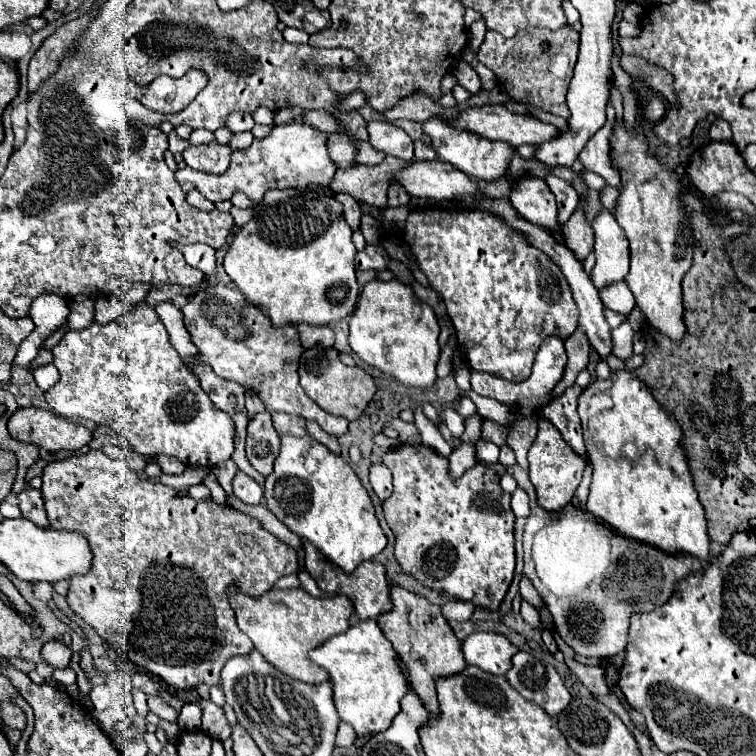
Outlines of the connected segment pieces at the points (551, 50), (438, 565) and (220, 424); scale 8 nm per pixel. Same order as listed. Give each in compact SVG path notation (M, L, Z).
M571 26L559 30L545 28L525 28L513 38L503 38L493 30L487 30L485 42L481 44L477 58L489 70L495 72L499 86L517 102L527 102L543 112L567 118L569 108L565 104L565 94L569 80L573 76L573 66L579 54L579 34Z
M403 444L385 454L383 464L393 472L393 494L383 502L389 528L395 534L395 558L401 568L425 586L451 598L473 602L475 606L497 610L503 602L515 570L515 538L511 512L511 494L499 486L499 474L477 462L461 478L449 476L449 460L425 446Z
M139 304L139 306L129 308L123 316L119 316L117 320L111 320L109 324L91 324L91 326L87 326L87 328L83 328L83 330L69 330L69 332L61 338L61 342L59 342L51 352L53 352L53 356L55 356L53 364L57 366L61 378L59 378L59 382L57 382L55 386L51 386L51 388L45 392L45 400L47 400L47 404L51 406L51 410L53 410L55 414L59 414L59 416L63 416L63 418L71 418L71 420L83 418L83 420L93 420L93 422L99 424L99 426L109 426L109 428L113 428L119 436L127 438L127 440L133 444L135 452L147 454L147 456L153 456L153 454L175 456L175 458L179 458L185 466L213 468L213 466L217 466L219 462L231 458L231 454L233 454L233 434L235 434L233 422L229 420L229 416L227 416L223 410L219 410L219 408L215 408L215 404L211 404L211 400L205 396L203 388L199 386L199 380L195 380L195 376L183 366L183 362L179 360L179 354L175 352L175 348L171 348L171 344L169 344L169 340L167 340L167 330L163 328L163 322L159 320L155 308L151 308L151 306L147 306L147 304Z

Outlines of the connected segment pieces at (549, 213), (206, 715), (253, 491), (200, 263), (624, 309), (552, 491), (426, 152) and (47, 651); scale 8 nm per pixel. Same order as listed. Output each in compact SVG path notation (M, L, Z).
M531 176L531 180L523 180L523 184L515 184L515 188L511 188L509 200L513 208L531 224L537 224L551 232L561 230L561 224L557 220L555 196L543 178Z
M201 700L203 706L203 726L201 730L207 732L215 740L227 740L231 736L231 726L225 718L221 706L215 706L211 700Z
M243 472L235 474L235 478L233 478L233 492L245 504L261 504L263 502L263 488L259 484L255 484L255 480L251 480Z
M189 244L187 248L183 248L185 260L203 270L207 276L211 276L215 272L215 250L207 244Z
M613 282L605 288L601 288L599 298L605 308L619 312L619 314L625 314L625 316L635 308L635 298L625 282Z
M541 420L539 434L529 450L529 476L537 492L537 504L547 512L561 512L563 506L567 506L573 500L583 470L585 470L583 458L571 452L571 446L565 444L565 440L559 436L559 430L551 422Z
M415 142L415 158L417 160L435 160L437 154L431 146L427 146L423 142Z
M51 640L51 642L47 642L43 646L43 658L53 668L67 668L71 656L73 656L71 646L67 646L67 644L59 642L59 640Z

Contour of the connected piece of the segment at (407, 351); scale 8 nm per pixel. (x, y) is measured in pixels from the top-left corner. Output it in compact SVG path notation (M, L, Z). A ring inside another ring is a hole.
M371 280L359 294L357 306L349 322L349 344L353 352L369 366L391 374L405 386L433 386L437 380L439 362L439 324L435 312L427 308L413 292L411 286L399 280Z

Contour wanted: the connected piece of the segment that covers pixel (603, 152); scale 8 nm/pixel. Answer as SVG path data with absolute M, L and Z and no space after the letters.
M611 103L606 106L607 122L605 126L585 144L583 152L579 154L579 160L583 162L583 166L595 174L601 174L609 186L619 186L621 178L619 172L615 172L611 168L611 160L609 160L609 132L613 128L616 113Z

